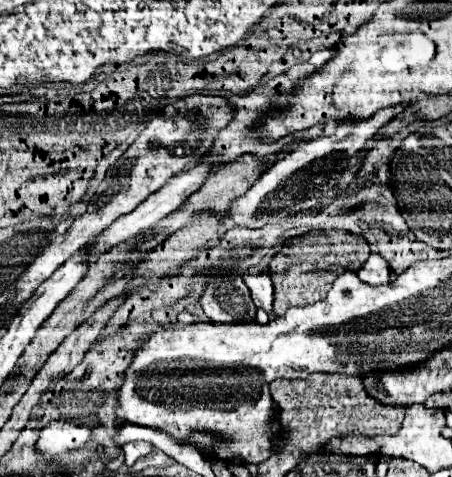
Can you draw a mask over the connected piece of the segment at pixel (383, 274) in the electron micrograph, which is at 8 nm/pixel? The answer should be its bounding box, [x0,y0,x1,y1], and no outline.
[358,254,392,286]

